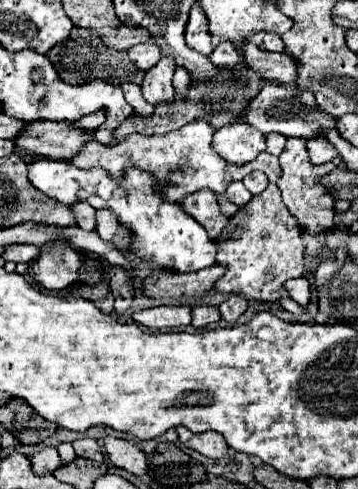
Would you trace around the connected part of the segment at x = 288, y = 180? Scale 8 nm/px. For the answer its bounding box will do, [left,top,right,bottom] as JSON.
[277,138,335,234]

